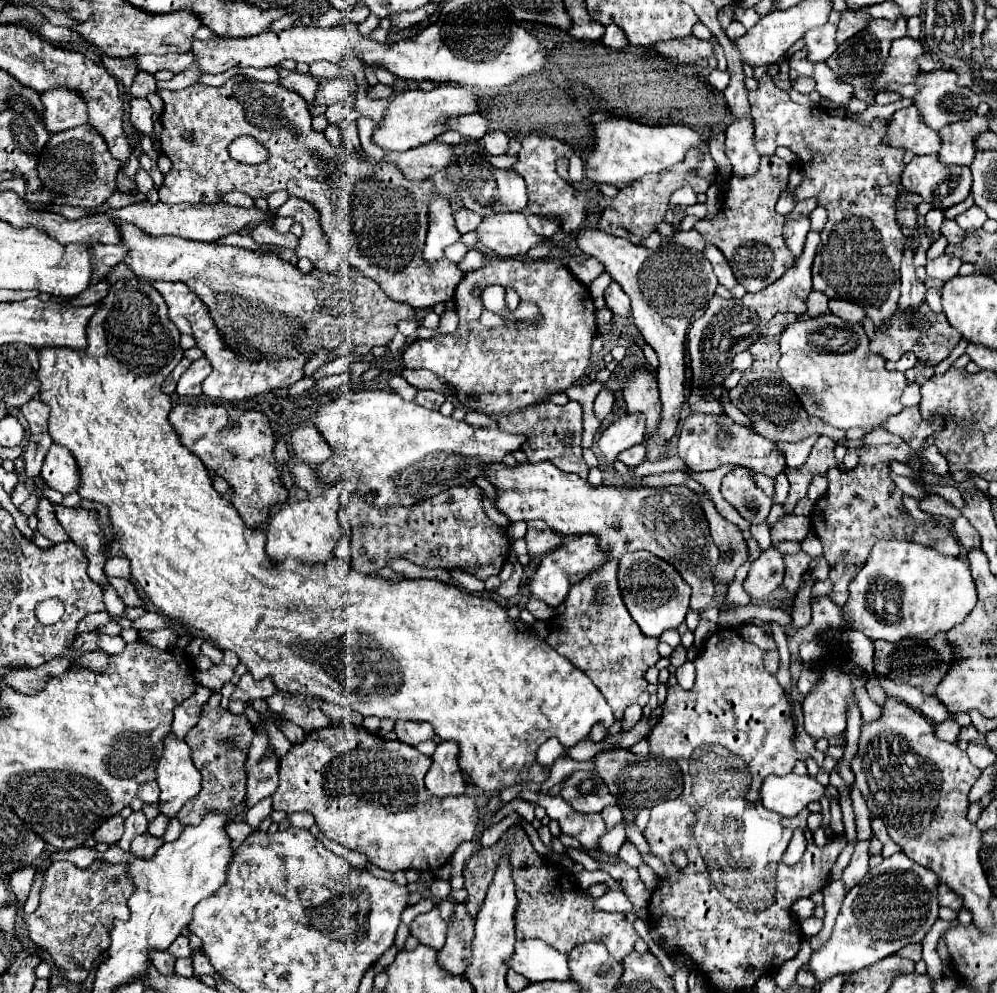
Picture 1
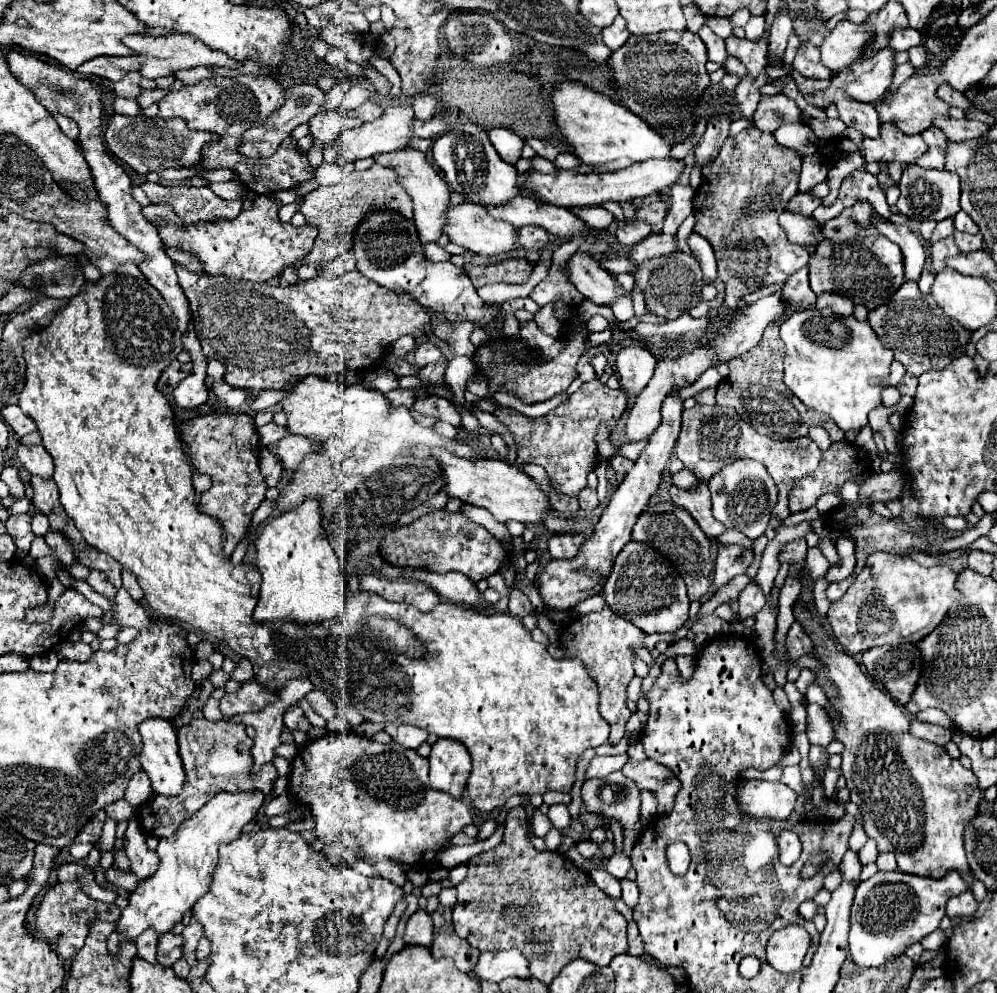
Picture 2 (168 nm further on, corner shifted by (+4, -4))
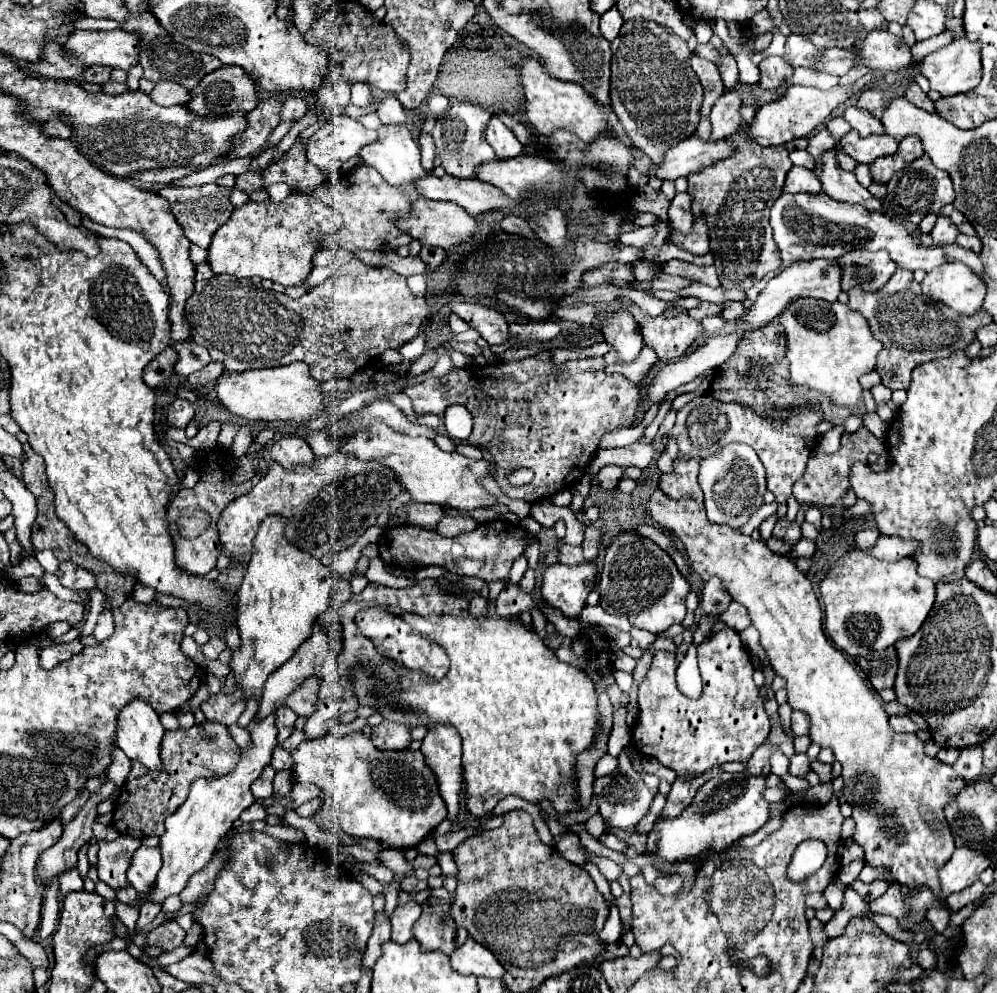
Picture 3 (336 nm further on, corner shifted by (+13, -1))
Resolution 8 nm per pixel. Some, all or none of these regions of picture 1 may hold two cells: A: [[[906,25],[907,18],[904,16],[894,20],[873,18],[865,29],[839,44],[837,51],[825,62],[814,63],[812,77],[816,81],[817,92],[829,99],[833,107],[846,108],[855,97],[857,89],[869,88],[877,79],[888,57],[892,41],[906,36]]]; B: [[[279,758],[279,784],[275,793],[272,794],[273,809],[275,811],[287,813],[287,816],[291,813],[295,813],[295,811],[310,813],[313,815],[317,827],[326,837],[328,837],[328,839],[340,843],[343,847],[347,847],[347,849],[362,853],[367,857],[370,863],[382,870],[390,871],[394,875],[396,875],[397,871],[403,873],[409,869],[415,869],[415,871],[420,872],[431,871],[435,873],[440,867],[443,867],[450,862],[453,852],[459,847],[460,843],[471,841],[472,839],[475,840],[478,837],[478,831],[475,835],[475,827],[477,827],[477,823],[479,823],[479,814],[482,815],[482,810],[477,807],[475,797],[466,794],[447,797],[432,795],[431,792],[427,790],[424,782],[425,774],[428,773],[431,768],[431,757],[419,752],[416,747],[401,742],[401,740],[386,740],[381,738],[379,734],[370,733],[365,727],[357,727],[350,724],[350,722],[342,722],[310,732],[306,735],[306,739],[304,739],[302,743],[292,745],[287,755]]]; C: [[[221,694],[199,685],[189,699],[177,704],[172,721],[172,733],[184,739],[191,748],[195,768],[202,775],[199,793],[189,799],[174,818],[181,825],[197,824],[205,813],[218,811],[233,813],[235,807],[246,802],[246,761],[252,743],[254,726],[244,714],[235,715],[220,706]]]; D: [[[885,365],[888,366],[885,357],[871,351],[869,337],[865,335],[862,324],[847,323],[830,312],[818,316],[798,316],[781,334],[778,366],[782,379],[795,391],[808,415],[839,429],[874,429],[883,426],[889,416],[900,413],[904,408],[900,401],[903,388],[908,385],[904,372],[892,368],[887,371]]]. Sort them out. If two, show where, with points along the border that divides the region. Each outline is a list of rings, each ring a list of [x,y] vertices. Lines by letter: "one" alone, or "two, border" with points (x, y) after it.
A: two, border (826, 62), (830, 68), (855, 90)
B: one
C: two, border (213, 691), (208, 701), (202, 707), (196, 722), (184, 735), (184, 738)
D: one

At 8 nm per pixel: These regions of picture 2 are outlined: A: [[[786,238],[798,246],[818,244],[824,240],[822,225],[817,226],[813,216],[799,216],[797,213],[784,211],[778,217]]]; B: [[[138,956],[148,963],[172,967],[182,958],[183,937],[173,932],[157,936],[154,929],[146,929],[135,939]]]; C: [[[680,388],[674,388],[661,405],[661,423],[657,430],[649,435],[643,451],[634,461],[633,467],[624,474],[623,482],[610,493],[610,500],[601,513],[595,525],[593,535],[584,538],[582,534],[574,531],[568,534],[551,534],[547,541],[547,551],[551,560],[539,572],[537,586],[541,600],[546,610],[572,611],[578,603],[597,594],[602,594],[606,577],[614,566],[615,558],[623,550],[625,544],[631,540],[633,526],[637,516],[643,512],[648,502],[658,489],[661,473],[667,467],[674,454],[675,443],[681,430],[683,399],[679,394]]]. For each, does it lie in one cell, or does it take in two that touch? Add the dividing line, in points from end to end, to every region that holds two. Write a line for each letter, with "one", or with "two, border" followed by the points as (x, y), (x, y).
A: one
B: two, border (158, 936), (155, 957), (158, 963)
C: two, border (585, 538), (577, 553), (570, 558), (552, 558)

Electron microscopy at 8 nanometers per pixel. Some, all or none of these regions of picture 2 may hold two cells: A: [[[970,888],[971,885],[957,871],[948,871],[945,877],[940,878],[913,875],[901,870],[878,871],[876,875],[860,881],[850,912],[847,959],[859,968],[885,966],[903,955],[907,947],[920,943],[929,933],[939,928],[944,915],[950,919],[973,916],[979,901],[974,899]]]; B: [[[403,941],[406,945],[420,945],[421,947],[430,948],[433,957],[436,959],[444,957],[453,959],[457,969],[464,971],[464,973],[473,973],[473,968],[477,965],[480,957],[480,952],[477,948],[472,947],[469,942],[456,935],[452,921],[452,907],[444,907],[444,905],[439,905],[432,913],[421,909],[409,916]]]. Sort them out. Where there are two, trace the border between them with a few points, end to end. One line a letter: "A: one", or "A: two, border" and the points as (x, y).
A: two, border (969, 890), (953, 894), (946, 901), (946, 914)
B: two, border (430, 913), (433, 927), (433, 940), (430, 948)

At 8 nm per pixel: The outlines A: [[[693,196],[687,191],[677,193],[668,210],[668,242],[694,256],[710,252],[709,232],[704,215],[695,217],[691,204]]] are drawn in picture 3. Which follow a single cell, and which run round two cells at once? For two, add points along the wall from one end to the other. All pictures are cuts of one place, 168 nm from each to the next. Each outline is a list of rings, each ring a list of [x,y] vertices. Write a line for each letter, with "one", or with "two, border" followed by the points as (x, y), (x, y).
A: two, border (694, 216), (688, 233), (677, 230), (670, 221)

